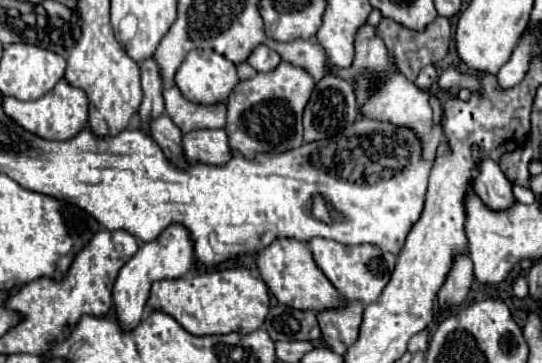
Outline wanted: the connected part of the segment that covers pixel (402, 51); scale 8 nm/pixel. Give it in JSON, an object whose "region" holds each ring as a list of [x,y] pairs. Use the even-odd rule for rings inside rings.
{"region":[[[440,16],[426,28],[426,32],[412,32],[408,28],[402,28],[400,24],[396,24],[390,18],[382,18],[382,22],[376,26],[376,34],[384,40],[384,44],[392,56],[392,62],[396,64],[396,72],[408,76],[408,80],[412,80],[412,82],[416,80],[418,72],[424,66],[436,64],[446,56],[448,46],[450,46],[450,32],[452,32],[450,22]]]}

